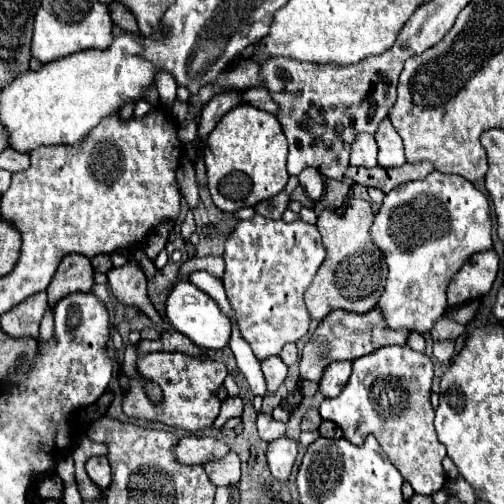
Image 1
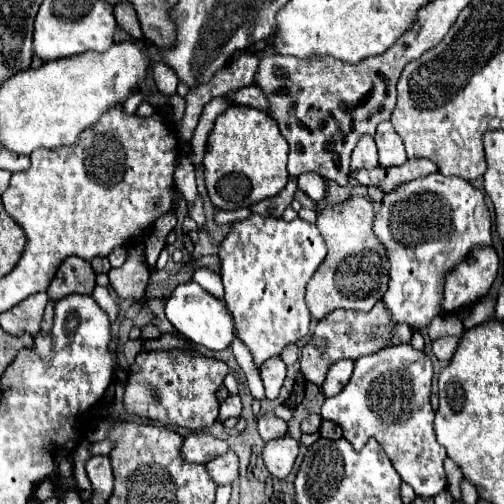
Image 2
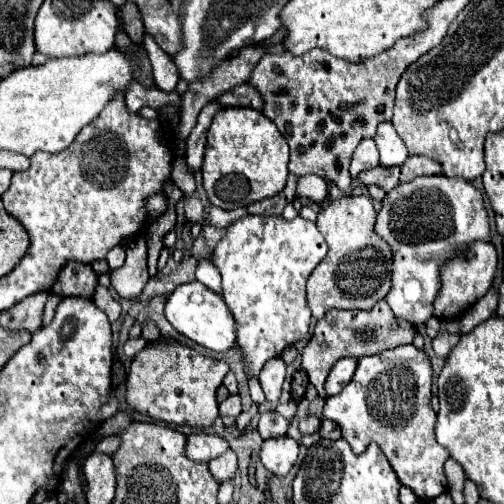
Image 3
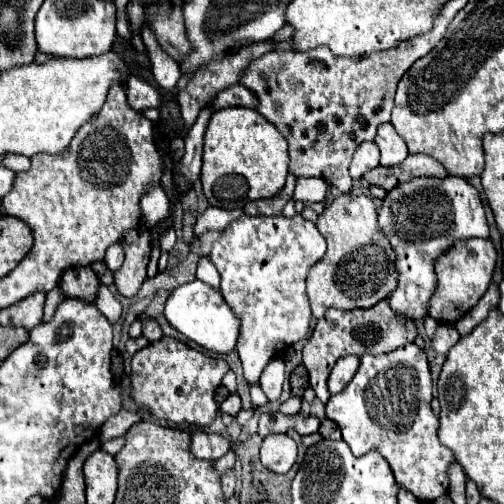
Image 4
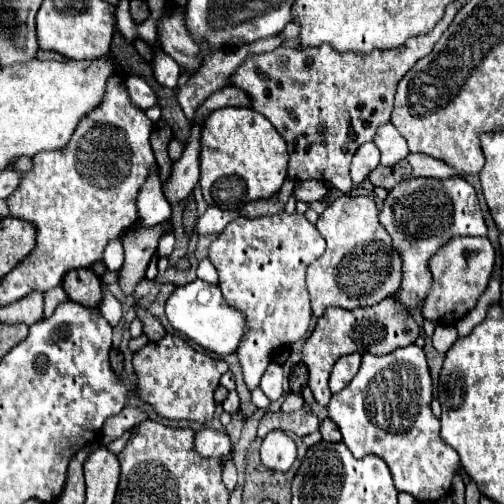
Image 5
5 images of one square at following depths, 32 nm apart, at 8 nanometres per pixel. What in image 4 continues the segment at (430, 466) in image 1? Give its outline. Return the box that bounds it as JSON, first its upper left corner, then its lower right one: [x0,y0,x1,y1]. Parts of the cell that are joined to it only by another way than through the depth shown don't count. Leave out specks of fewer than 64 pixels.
[326,344,454,502]

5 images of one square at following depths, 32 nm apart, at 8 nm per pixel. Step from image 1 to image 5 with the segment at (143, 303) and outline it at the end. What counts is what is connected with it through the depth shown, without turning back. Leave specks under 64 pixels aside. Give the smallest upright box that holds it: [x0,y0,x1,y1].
[118,222,172,296]

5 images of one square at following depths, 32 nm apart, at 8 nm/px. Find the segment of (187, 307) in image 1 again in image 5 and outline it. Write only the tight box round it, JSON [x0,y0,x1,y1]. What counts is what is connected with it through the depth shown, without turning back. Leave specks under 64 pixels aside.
[166,280,244,356]

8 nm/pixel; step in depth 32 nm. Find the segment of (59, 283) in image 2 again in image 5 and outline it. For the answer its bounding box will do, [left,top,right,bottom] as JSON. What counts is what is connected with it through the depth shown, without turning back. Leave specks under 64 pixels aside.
[62,268,102,308]

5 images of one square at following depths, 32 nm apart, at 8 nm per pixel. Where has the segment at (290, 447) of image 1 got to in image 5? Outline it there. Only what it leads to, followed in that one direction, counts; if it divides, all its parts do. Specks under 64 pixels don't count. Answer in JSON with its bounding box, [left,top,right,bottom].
[260,432,296,472]

